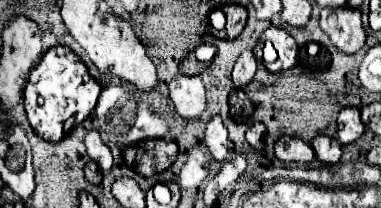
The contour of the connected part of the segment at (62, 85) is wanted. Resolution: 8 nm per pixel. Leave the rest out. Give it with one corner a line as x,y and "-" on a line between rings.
54,46
42,56
40,64
34,66
24,88
24,110
28,122
42,140
60,142
72,128
90,116
100,90
100,84
88,74
84,62
68,46

